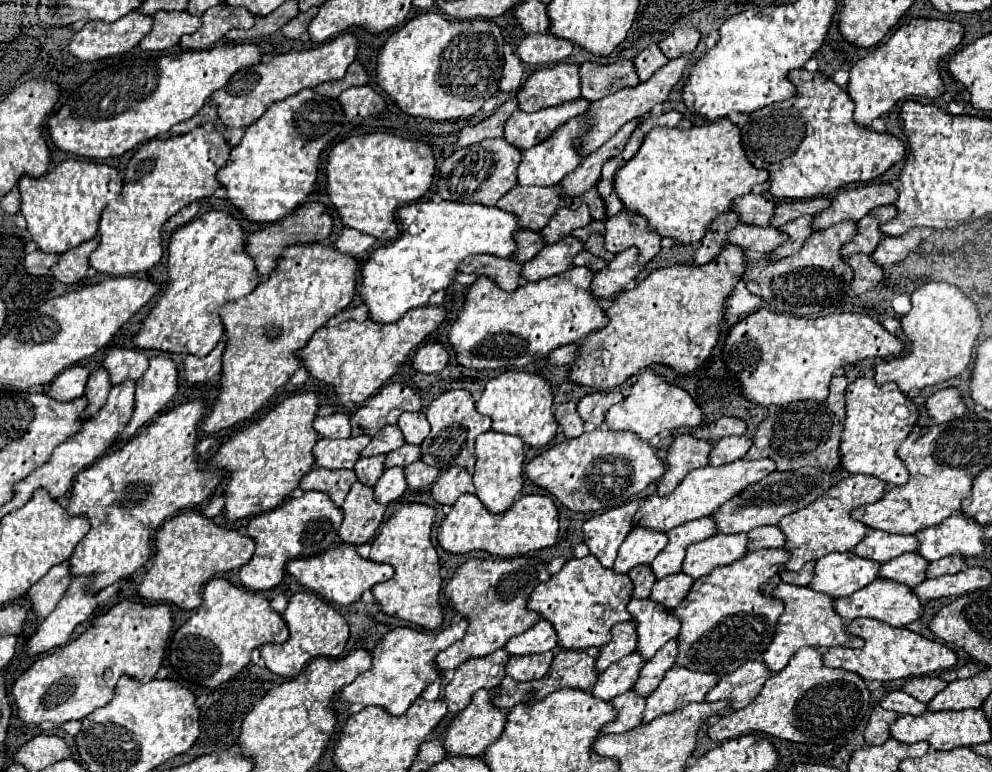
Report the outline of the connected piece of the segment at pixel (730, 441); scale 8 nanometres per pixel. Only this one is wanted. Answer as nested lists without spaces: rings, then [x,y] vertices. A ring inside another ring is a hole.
[[[726,437],[716,441],[714,451],[710,453],[710,465],[726,465],[742,459],[752,447],[750,437]]]

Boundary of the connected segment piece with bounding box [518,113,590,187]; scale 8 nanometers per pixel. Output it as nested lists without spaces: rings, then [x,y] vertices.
[[[576,115],[572,119],[568,119],[562,127],[558,127],[548,139],[544,139],[542,143],[530,147],[524,151],[524,159],[518,167],[518,183],[520,185],[556,185],[560,183],[570,171],[574,171],[574,167],[578,167],[584,157],[578,153],[578,147],[574,143],[574,139],[580,139],[580,135],[584,135],[584,131],[588,131],[588,121],[586,115]]]

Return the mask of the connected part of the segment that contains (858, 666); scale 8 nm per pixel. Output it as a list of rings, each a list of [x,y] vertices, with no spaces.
[[[854,619],[848,623],[848,631],[862,637],[866,645],[862,649],[848,649],[848,647],[830,647],[824,653],[824,661],[828,667],[842,667],[846,671],[854,671],[864,679],[878,679],[878,681],[894,681],[912,675],[926,675],[938,669],[952,669],[958,663],[958,655],[946,647],[944,643],[932,641],[914,633],[910,629],[898,629],[888,623],[880,623],[878,619]]]

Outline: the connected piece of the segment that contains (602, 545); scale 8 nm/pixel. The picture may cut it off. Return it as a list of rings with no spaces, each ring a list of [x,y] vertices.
[[[642,499],[630,501],[622,507],[610,509],[602,515],[596,515],[584,523],[584,543],[590,547],[604,567],[612,567],[618,555],[618,549],[626,535],[630,533],[632,519],[640,507]]]

